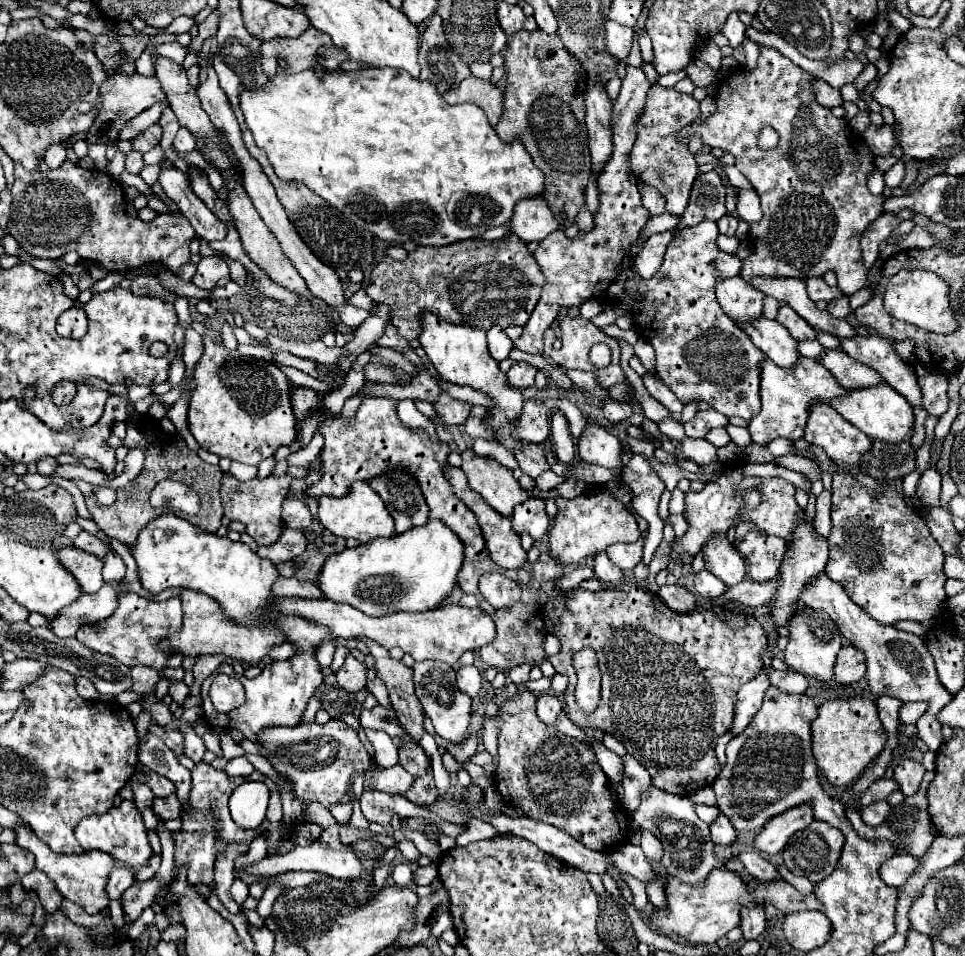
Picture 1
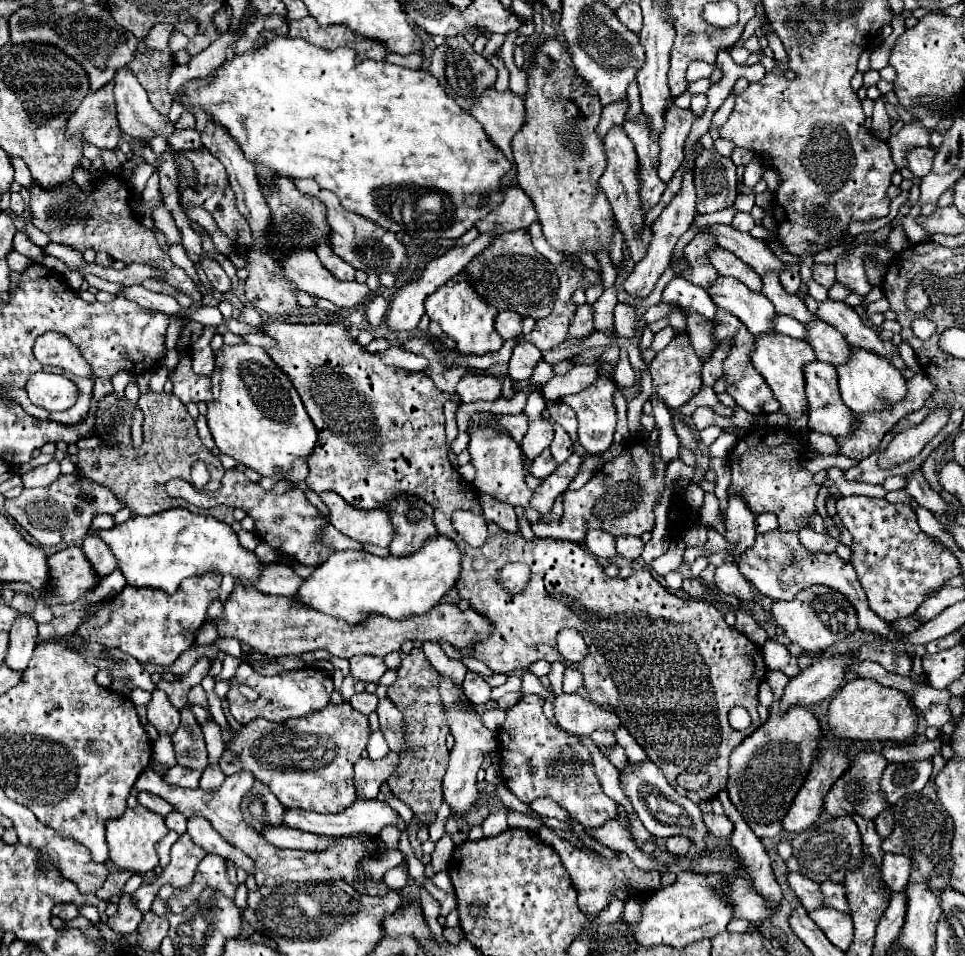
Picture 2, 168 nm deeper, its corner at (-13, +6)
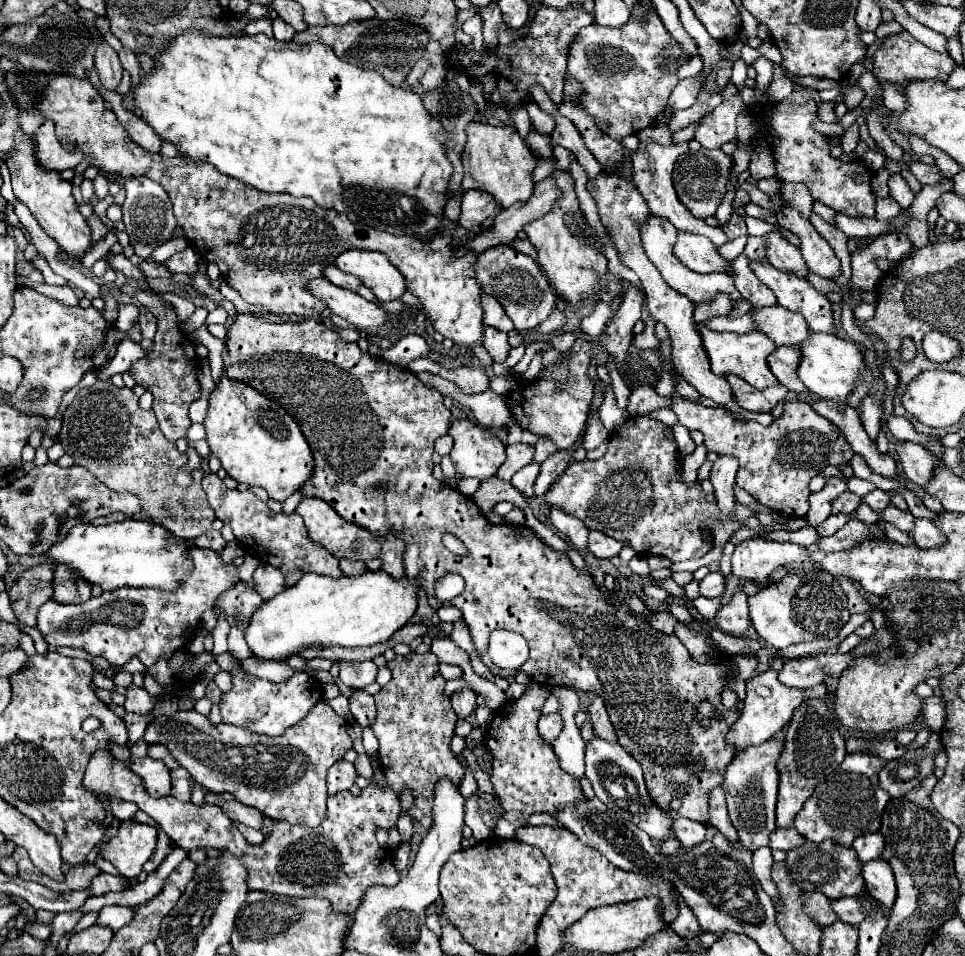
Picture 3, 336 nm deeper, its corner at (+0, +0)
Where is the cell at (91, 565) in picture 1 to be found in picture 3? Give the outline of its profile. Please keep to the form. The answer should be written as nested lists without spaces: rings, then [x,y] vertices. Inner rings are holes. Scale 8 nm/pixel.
[[[49,561],[35,565],[27,569],[21,579],[17,577],[17,583],[9,589],[11,607],[17,619],[29,627],[35,627],[39,607],[53,597],[53,571],[55,565]]]

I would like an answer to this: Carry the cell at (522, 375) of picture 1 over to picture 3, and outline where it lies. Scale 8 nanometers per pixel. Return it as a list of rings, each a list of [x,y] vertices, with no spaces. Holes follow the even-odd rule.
[[[485,327],[483,347],[489,351],[489,355],[493,357],[495,363],[505,363],[509,351],[511,351],[507,335],[503,331],[497,331],[497,329],[491,329],[491,327]]]

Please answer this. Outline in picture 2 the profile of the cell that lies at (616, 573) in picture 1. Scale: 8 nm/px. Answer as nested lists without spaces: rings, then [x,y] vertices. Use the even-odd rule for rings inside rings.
[[[590,529],[582,543],[592,555],[596,555],[600,559],[612,559],[616,555],[616,551],[614,551],[614,537],[610,533],[606,533],[606,531]]]

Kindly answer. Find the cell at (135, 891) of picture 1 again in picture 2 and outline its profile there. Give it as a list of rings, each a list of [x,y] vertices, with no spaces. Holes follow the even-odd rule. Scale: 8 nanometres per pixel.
[[[124,895],[118,901],[118,911],[112,917],[108,917],[106,925],[112,931],[116,931],[122,939],[126,939],[130,933],[136,931],[136,927],[140,925],[140,921],[142,921],[142,913],[132,905],[130,895]]]

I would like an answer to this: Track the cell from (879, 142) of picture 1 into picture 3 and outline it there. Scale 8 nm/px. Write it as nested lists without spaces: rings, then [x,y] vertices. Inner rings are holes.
[[[909,161],[907,163],[909,165],[909,169],[911,169],[911,173],[919,179],[919,183],[923,183],[923,185],[935,185],[935,183],[939,183],[943,177],[941,177],[941,173],[939,173],[939,169],[935,167],[935,165],[925,165],[925,163],[921,163],[921,161]]]

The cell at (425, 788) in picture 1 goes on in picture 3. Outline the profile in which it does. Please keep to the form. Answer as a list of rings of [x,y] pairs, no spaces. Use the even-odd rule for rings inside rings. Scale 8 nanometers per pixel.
[[[411,651],[409,655],[397,655],[387,667],[393,679],[381,687],[375,695],[377,719],[373,723],[373,733],[379,739],[379,763],[385,773],[387,785],[397,795],[403,789],[413,793],[413,807],[401,809],[401,813],[411,815],[425,829],[431,827],[431,791],[441,775],[451,775],[459,785],[463,777],[461,761],[449,751],[453,739],[457,715],[451,709],[451,701],[443,695],[445,679],[439,673],[439,661],[433,653],[419,655]]]

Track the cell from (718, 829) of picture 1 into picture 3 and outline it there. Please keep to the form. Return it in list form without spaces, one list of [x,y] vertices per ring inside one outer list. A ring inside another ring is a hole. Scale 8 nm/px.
[[[677,819],[673,823],[673,835],[681,841],[683,847],[695,847],[705,841],[705,825],[691,819]]]

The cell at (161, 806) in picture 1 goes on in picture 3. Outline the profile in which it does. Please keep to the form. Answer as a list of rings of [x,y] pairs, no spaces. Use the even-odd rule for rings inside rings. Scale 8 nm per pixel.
[[[109,797],[109,801],[111,801],[111,813],[119,821],[127,821],[127,819],[135,817],[135,813],[139,811],[139,807],[135,807],[135,803],[131,803],[131,801],[121,801],[115,797]]]

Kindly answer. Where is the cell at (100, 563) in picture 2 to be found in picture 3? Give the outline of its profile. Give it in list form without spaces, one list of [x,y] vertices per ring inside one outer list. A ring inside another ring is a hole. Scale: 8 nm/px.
[[[59,563],[55,567],[55,577],[53,577],[53,587],[55,595],[53,599],[59,603],[85,603],[91,597],[91,583],[83,581],[77,577],[77,573],[65,563]]]

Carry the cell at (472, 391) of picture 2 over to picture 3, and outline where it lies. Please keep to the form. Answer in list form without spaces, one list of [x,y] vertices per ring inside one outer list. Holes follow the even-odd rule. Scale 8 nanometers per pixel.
[[[419,359],[419,369],[421,371],[431,371],[431,373],[437,373],[449,381],[453,381],[463,393],[467,395],[475,395],[475,393],[481,393],[481,391],[487,391],[489,389],[489,379],[485,375],[483,369],[479,367],[457,367],[457,369],[445,369],[437,363],[431,363],[427,359]]]

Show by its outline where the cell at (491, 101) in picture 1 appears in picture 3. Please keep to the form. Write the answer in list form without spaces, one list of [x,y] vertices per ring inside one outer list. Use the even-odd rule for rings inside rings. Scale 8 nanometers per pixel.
[[[471,121],[465,127],[467,131],[467,143],[465,143],[465,177],[461,183],[461,189],[453,196],[445,206],[445,215],[452,221],[457,221],[461,212],[460,205],[464,192],[469,189],[481,189],[487,191],[501,203],[501,207],[511,207],[515,201],[527,201],[533,195],[533,169],[535,159],[531,151],[525,147],[523,137],[517,133],[513,125],[501,123],[501,125],[489,125],[483,121]]]

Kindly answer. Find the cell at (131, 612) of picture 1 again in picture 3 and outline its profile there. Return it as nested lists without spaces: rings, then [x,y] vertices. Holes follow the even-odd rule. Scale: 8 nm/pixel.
[[[191,547],[191,557],[195,563],[193,573],[171,593],[159,589],[117,589],[77,605],[51,599],[39,609],[37,629],[49,645],[77,647],[89,655],[105,657],[111,665],[125,665],[131,657],[139,657],[145,667],[151,667],[159,659],[169,659],[177,649],[191,643],[201,613],[213,609],[221,591],[239,581],[237,567],[225,565],[211,549]]]

